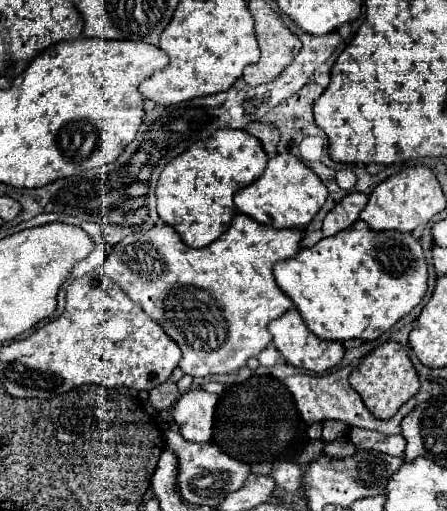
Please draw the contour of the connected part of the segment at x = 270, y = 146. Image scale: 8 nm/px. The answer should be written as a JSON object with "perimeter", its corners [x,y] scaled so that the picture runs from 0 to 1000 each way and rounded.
{"perimeter":[[[570,237],[570,241],[557,241],[557,245],[548,249],[548,256],[557,256],[562,264],[570,264],[570,268],[584,276],[584,284],[588,284],[588,292],[597,295],[602,307],[615,307],[615,303],[620,303],[615,288],[620,288],[620,280],[624,280],[624,256],[620,256],[615,249]]]}

